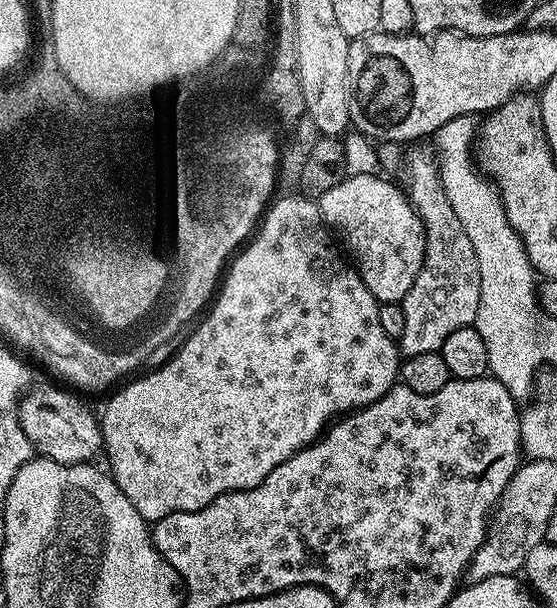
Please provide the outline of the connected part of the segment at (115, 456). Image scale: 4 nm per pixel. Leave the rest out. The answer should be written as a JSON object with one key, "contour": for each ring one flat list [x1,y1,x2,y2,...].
{"contour":[[305,195,296,196,281,197,266,211,257,238,251,243,249,241,232,258,216,290,215,300,204,314,205,322,182,343,181,350,166,365,159,366,154,373,149,373,146,377,138,376,133,379,138,381,130,380,125,383,130,385,122,384,112,394,114,397,106,403,105,410,100,410,103,453,106,458,109,456,108,472,119,491,123,491,127,499,131,499,135,511,139,511,139,515,143,515,145,521,155,523,172,513,199,511,219,495,250,489,263,483,263,479,267,479,267,475,271,475,271,471,275,471,279,463,287,463,291,455,313,444,332,422,346,413,352,413,354,409,367,408,398,384,399,345,379,324,379,302,371,295,371,291,367,291,363,279,343,256,342,250,333,246,334,238,321,218,318,202]]}

